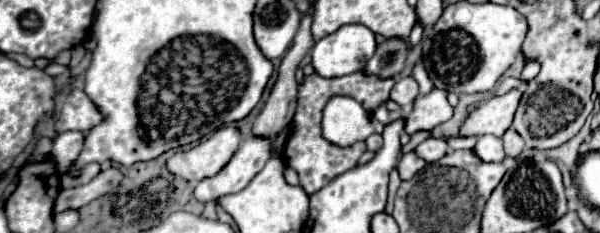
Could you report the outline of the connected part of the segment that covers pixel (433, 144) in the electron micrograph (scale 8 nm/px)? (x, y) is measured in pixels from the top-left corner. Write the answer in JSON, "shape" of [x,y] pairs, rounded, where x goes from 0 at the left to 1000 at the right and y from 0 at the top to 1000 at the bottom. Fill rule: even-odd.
{"shape":[[[723,588],[710,597],[707,614],[700,614],[700,622],[693,631],[693,665],[697,665],[700,682],[707,682],[710,700],[727,700],[727,691],[737,682],[743,657],[747,657],[747,614],[737,605],[737,597],[723,597]]]}

